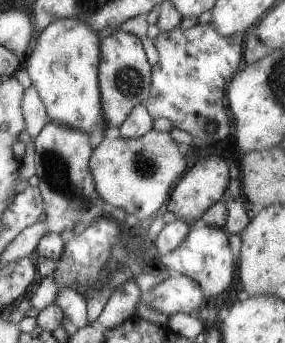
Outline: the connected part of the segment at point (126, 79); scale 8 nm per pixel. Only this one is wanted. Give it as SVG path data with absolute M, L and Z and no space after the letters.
M115 30L100 40L98 82L103 102L104 118L109 127L121 126L137 104L144 104L150 95L152 66L145 55L141 39L134 34Z

